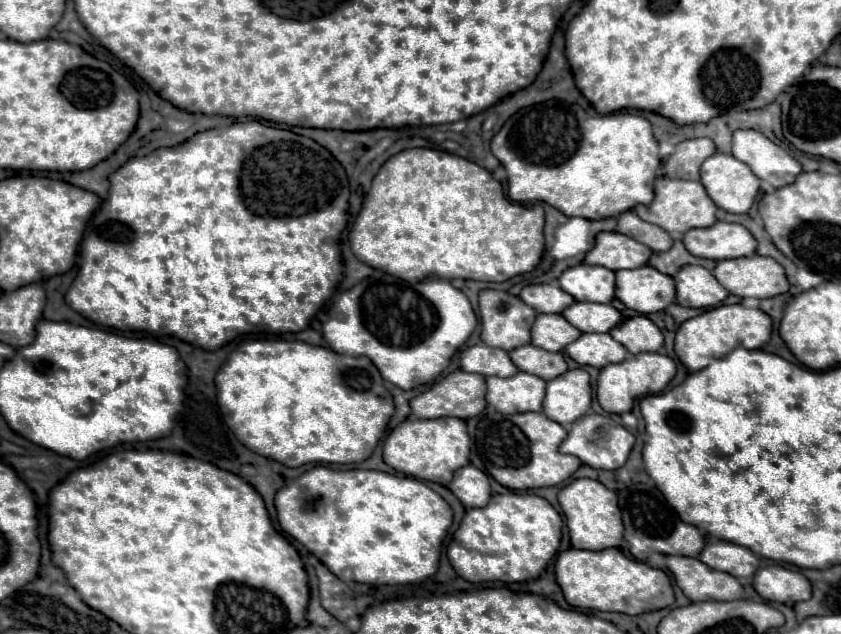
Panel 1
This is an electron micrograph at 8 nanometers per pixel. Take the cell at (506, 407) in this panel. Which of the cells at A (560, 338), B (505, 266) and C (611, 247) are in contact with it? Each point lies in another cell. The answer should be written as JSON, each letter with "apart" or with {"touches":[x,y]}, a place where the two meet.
{"A":"apart","B":"apart","C":"apart"}

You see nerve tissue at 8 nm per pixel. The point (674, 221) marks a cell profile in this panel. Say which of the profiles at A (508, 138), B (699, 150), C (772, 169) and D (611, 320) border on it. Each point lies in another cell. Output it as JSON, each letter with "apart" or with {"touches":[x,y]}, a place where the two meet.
{"A":{"touches":[653,195]},"B":{"touches":[679,179]},"C":"apart","D":"apart"}

